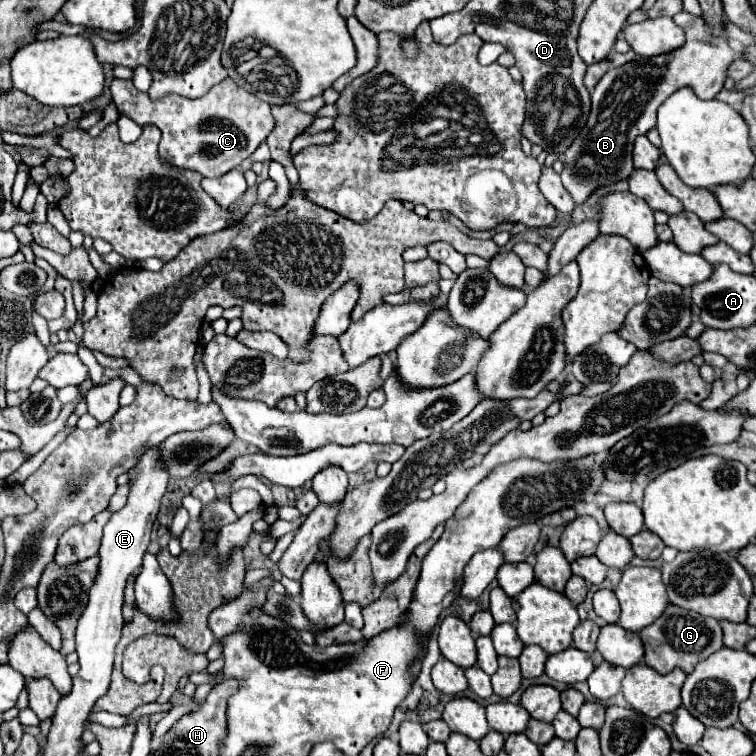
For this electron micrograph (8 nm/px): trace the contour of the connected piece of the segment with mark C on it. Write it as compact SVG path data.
M229 77L213 85L199 99L183 99L179 95L167 95L159 101L149 99L133 87L131 81L113 79L111 95L121 115L131 117L139 125L157 125L161 131L159 155L175 167L191 169L203 177L221 177L227 171L241 165L261 141L267 139L275 121L271 117L271 105L259 101L255 95L247 93L243 87L235 85Z

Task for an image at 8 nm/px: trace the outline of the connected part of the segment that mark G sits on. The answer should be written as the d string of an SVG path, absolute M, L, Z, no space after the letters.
M669 605L663 615L655 623L647 625L647 629L641 629L639 635L645 645L645 663L661 675L671 673L675 667L681 667L685 673L691 673L699 661L723 647L721 627L717 619L701 617L699 613L679 609L677 605Z

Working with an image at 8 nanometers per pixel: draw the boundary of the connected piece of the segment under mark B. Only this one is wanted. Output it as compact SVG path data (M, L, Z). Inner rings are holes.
M681 11L673 21L685 31L685 47L657 57L637 57L623 67L611 67L591 93L591 115L587 125L565 153L565 169L561 173L565 189L575 203L583 203L597 187L627 179L633 171L631 149L637 135L645 135L655 127L657 107L677 89L693 87L701 99L713 99L725 83L727 69L737 53L729 47L725 35L711 35L703 17Z

